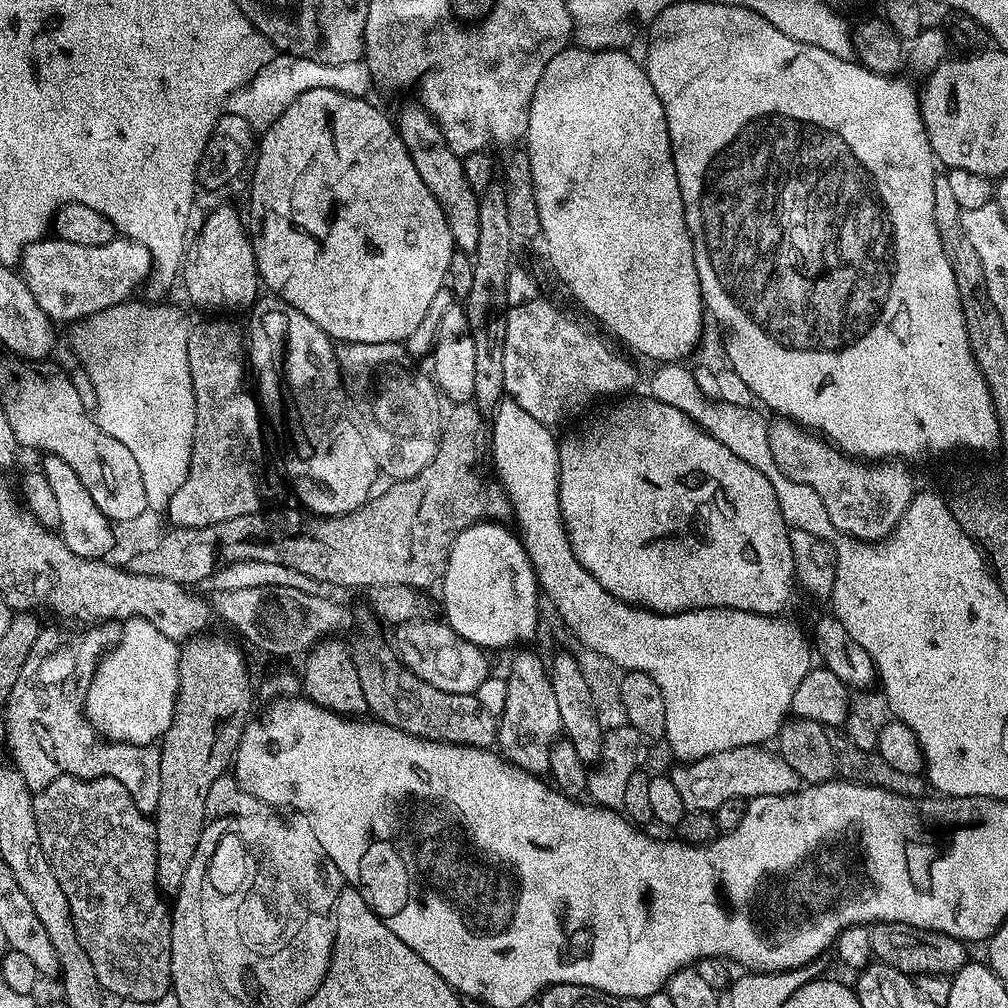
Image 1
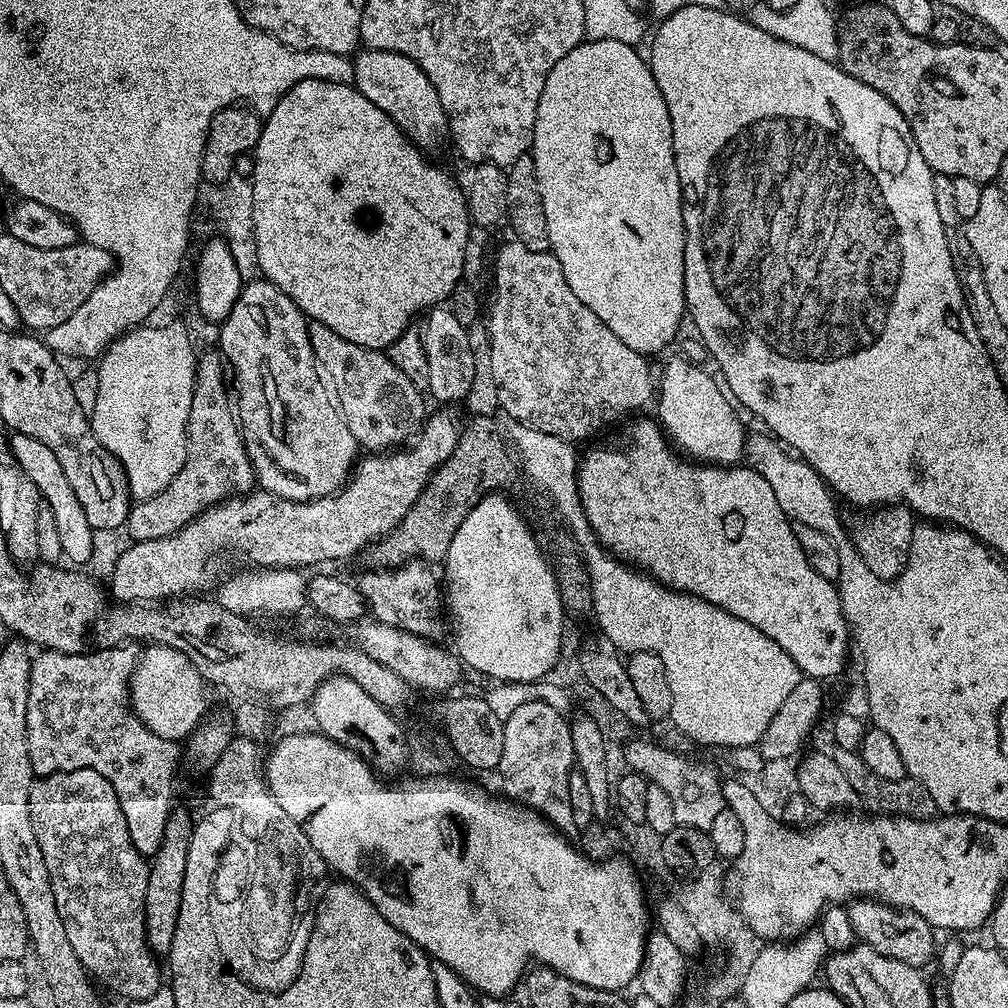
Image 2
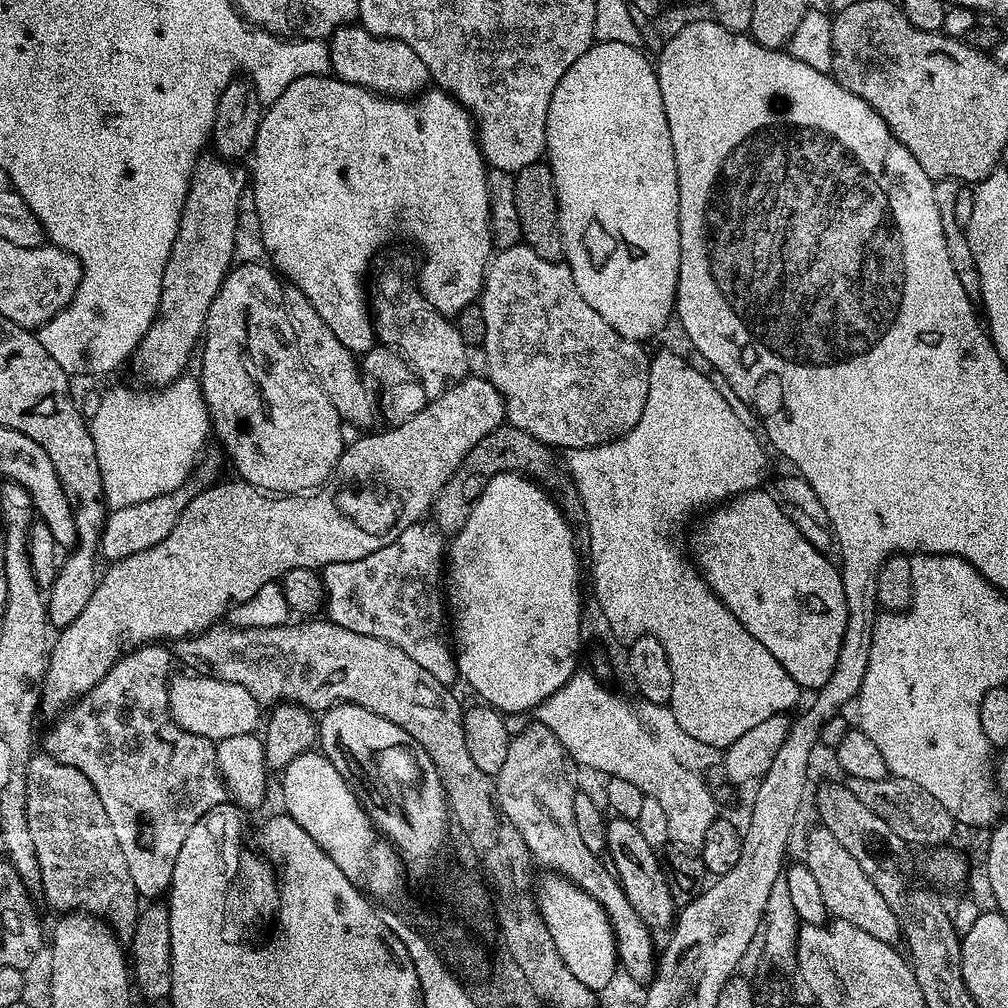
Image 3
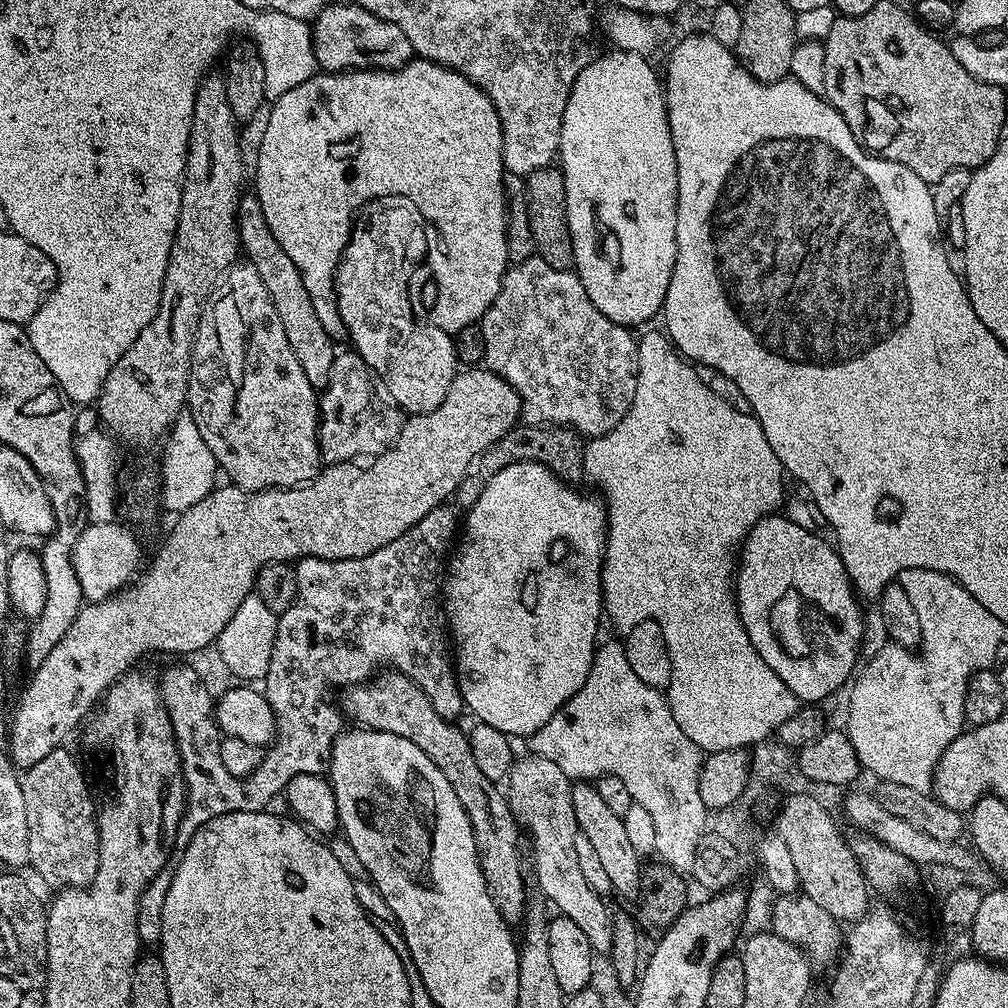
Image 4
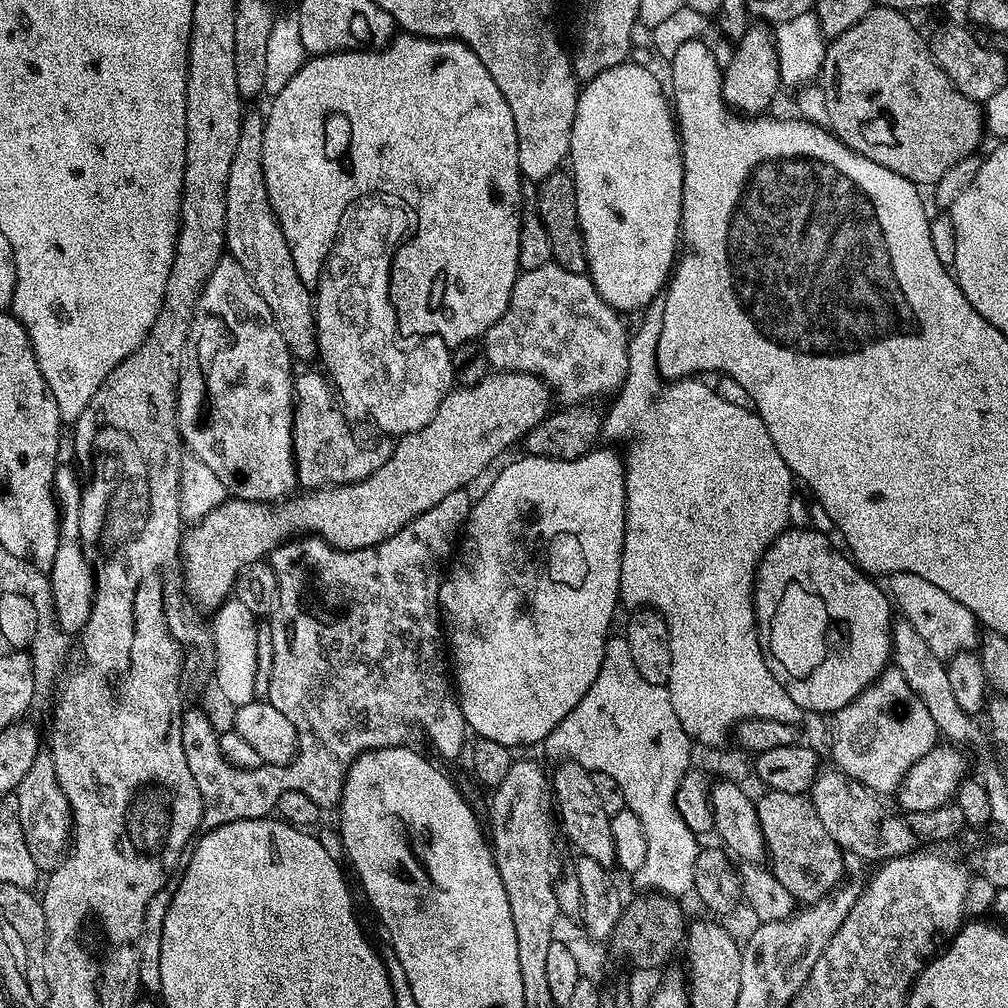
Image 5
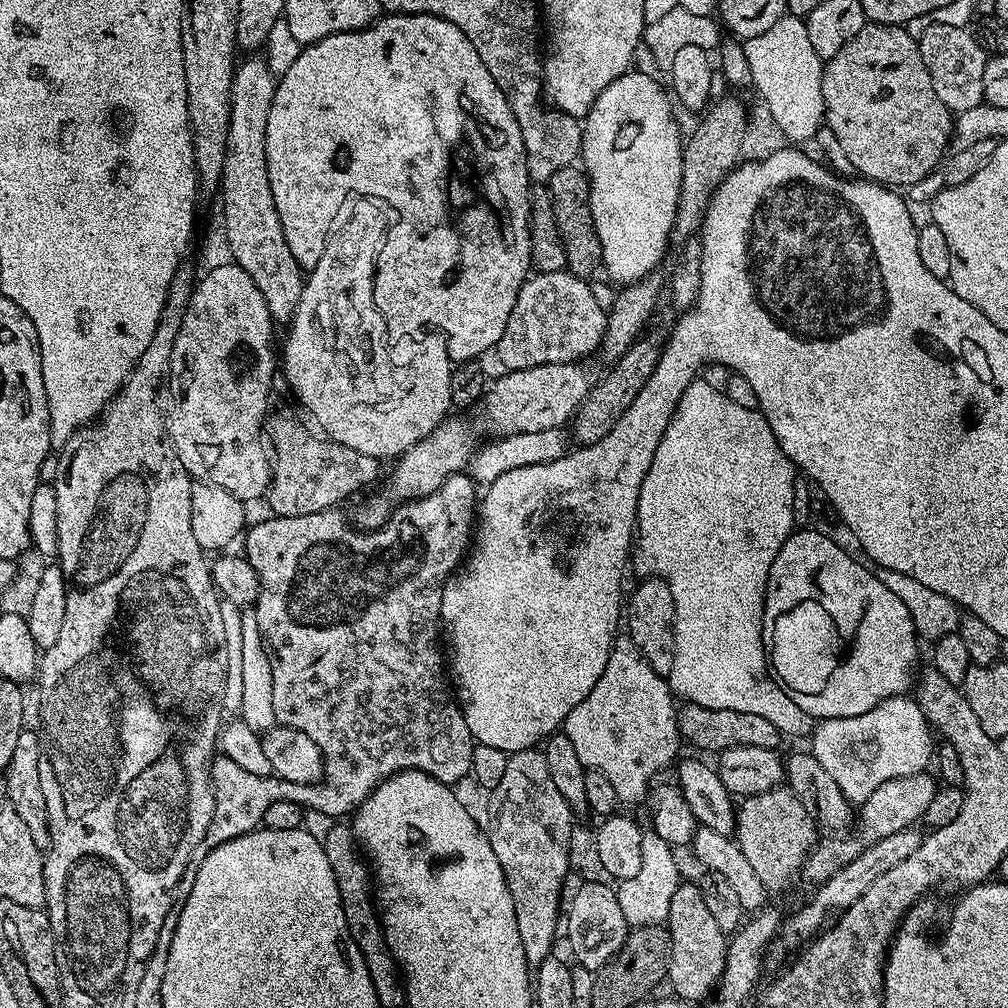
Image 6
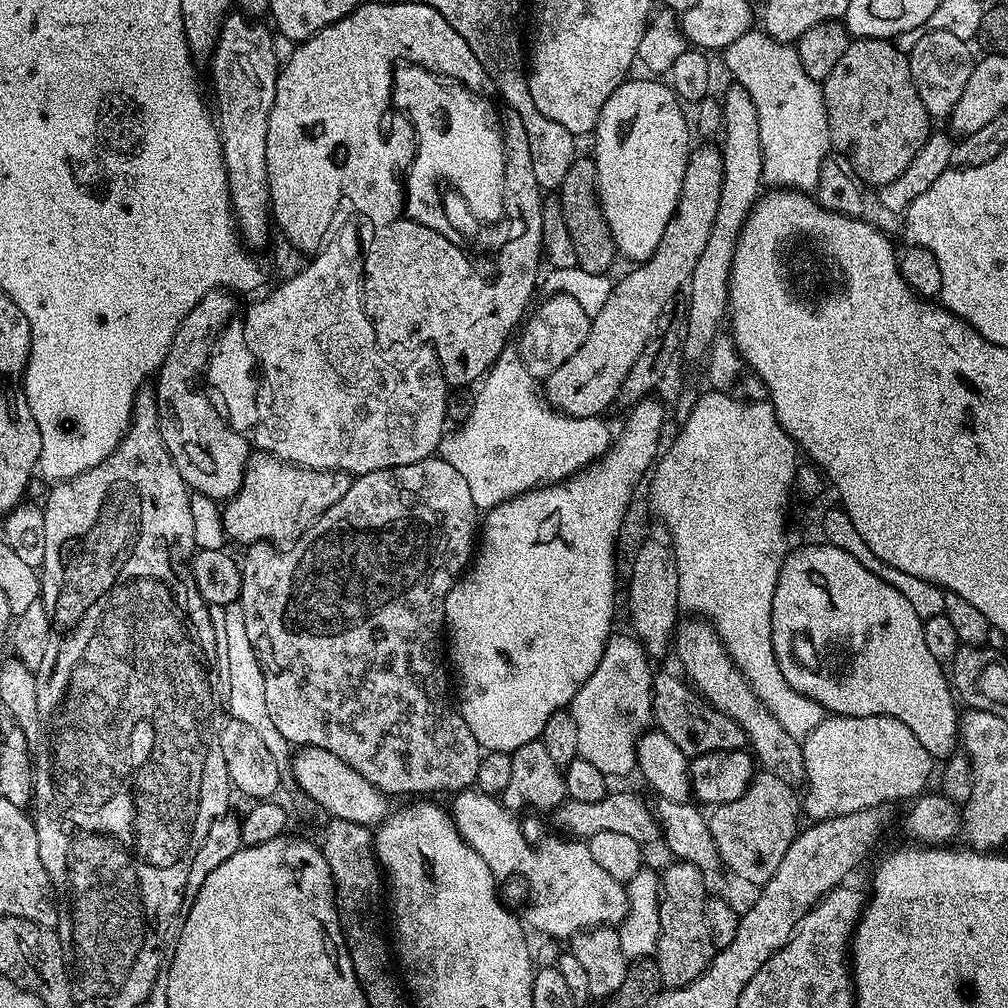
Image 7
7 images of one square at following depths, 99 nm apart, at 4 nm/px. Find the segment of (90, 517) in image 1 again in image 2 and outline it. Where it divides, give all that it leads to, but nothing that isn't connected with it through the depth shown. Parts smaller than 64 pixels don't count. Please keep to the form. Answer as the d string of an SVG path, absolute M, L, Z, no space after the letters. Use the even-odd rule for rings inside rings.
M13 433L10 438L10 446L13 456L17 459L20 466L24 468L36 484L41 494L41 499L49 506L54 514L57 531L59 533L60 546L64 551L63 559L76 566L84 566L88 559L93 559L94 553L91 550L92 529L86 521L85 511L82 510L82 504L78 501L62 471L62 466L58 463L58 458L44 442L40 442L30 435Z

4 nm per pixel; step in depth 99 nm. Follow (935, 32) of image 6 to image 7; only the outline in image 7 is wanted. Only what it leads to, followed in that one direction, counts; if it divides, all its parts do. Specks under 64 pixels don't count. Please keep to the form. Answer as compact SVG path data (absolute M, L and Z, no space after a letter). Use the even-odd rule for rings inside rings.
M934 29L921 31L918 42L915 42L912 51L907 53L912 81L929 117L951 117L958 98L962 98L962 90L966 90L966 81L970 79L974 63L974 55L972 56L968 48L969 41L956 38L945 30Z

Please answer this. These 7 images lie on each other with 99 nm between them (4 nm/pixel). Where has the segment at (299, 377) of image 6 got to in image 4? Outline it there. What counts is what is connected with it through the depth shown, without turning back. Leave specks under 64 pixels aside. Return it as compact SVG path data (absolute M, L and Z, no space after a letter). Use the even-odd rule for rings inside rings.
M378 196L374 200L368 201L363 208L360 209L352 226L352 237L348 239L348 244L344 247L344 253L340 255L340 261L336 267L336 301L338 302L338 310L340 311L340 317L342 322L346 326L348 331L347 339L352 340L351 347L364 361L371 361L380 372L386 372L388 376L388 382L390 382L390 388L394 392L394 397L391 401L400 407L403 411L410 414L417 412L429 412L436 409L442 402L442 398L446 394L446 390L450 386L450 382L455 378L458 371L458 361L452 357L452 348L450 348L450 342L445 339L444 335L440 335L438 330L434 328L424 328L424 326L418 326L414 320L409 317L408 306L411 303L411 298L408 296L408 279L404 270L404 259L407 258L408 252L417 252L417 254L425 251L424 242L424 223L418 216L418 210L414 208L412 204L398 196Z

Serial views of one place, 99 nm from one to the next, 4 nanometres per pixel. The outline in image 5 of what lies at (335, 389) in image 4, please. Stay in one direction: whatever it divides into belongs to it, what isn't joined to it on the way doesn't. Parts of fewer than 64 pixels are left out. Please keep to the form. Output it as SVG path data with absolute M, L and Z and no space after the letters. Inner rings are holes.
M321 371L304 372L295 377L292 386L292 454L296 466L296 483L301 489L333 488L336 484L353 484L370 478L374 470L386 466L394 444L380 438L371 448L359 444L348 429L349 421L338 407L338 397L327 377Z

